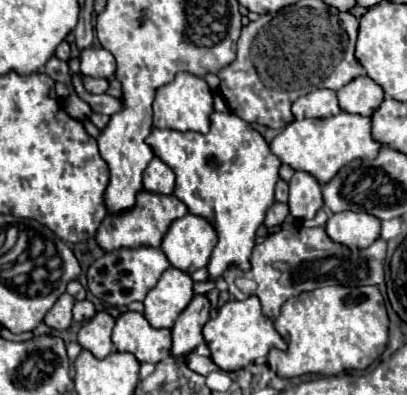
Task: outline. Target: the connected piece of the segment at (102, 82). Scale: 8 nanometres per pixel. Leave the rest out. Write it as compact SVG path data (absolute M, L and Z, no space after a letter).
M82 77L84 89L88 93L106 93L108 91L108 81L106 79L94 79L94 77Z

